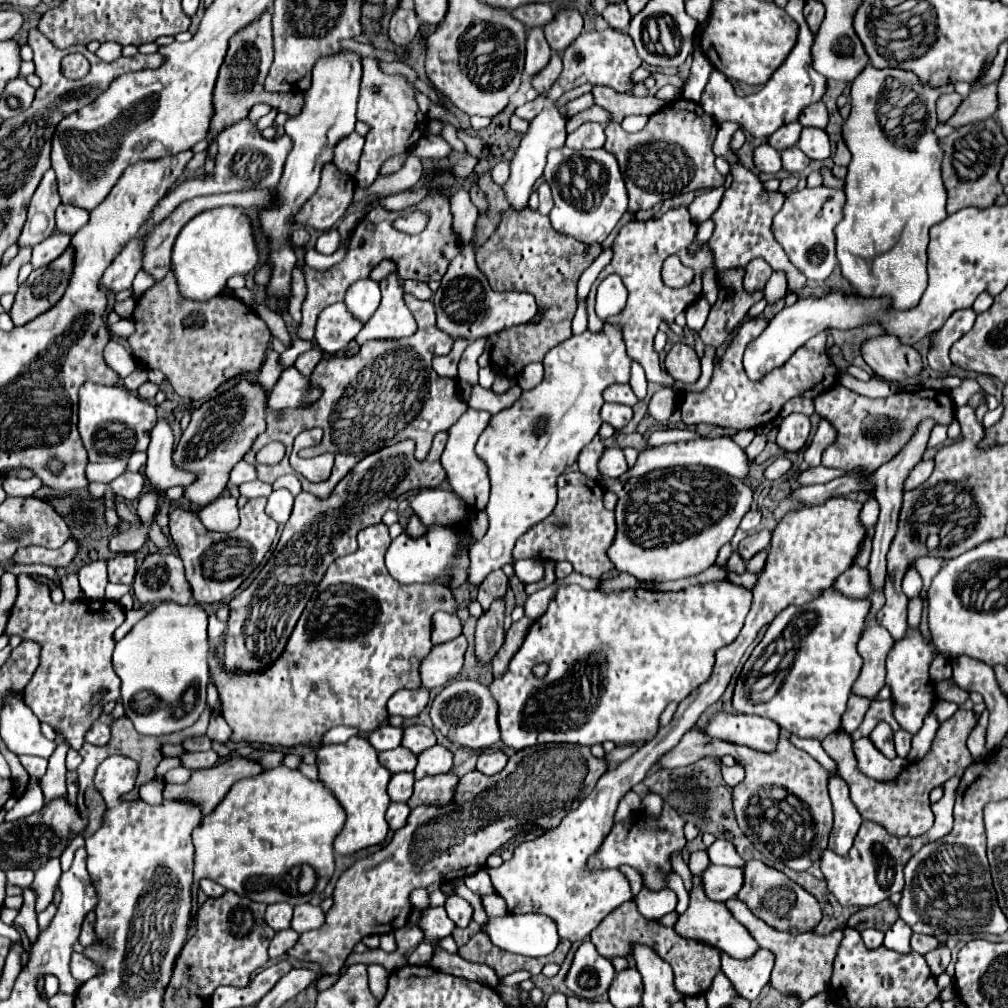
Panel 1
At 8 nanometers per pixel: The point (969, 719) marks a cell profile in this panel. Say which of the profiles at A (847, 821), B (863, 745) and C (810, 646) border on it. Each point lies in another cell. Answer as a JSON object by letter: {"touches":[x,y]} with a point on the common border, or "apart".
{"A":{"touches":[850,796]},"B":{"touches":[867,775]},"C":{"touches":[831,733]}}

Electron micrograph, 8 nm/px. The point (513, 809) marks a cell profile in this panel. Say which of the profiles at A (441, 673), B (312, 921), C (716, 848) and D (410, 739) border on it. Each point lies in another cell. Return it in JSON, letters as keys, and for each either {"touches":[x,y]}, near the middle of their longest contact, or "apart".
{"A":"apart","B":{"touches":[316,928]},"C":"apart","D":"apart"}

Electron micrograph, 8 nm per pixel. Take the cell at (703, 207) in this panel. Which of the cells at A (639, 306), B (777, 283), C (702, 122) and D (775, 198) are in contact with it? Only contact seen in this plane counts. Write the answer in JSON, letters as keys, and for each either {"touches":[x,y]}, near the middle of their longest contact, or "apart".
{"A":{"touches":[691,217]},"B":"apart","C":{"touches":[712,188]},"D":{"touches":[719,204]}}

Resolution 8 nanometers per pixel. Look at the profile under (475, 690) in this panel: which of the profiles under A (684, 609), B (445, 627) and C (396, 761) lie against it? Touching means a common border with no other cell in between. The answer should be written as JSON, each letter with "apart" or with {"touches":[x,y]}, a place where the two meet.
{"A":{"touches":[497,712]},"B":"apart","C":"apart"}

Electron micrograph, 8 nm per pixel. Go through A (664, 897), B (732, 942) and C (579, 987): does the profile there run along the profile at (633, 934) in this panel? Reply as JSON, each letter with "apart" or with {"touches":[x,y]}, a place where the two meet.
{"A":{"touches":[642,912]},"B":{"touches":[687,937]},"C":{"touches":[596,949]}}

